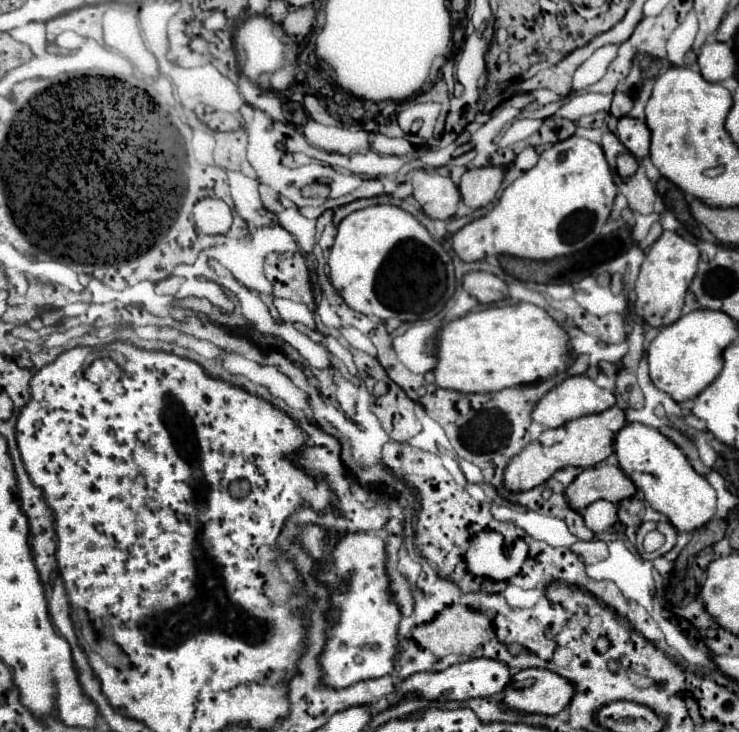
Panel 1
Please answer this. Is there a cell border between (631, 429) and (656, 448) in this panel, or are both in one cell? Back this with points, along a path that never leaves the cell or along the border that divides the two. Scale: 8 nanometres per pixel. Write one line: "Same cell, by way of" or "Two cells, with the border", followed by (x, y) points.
Same cell, by way of (644, 437)

